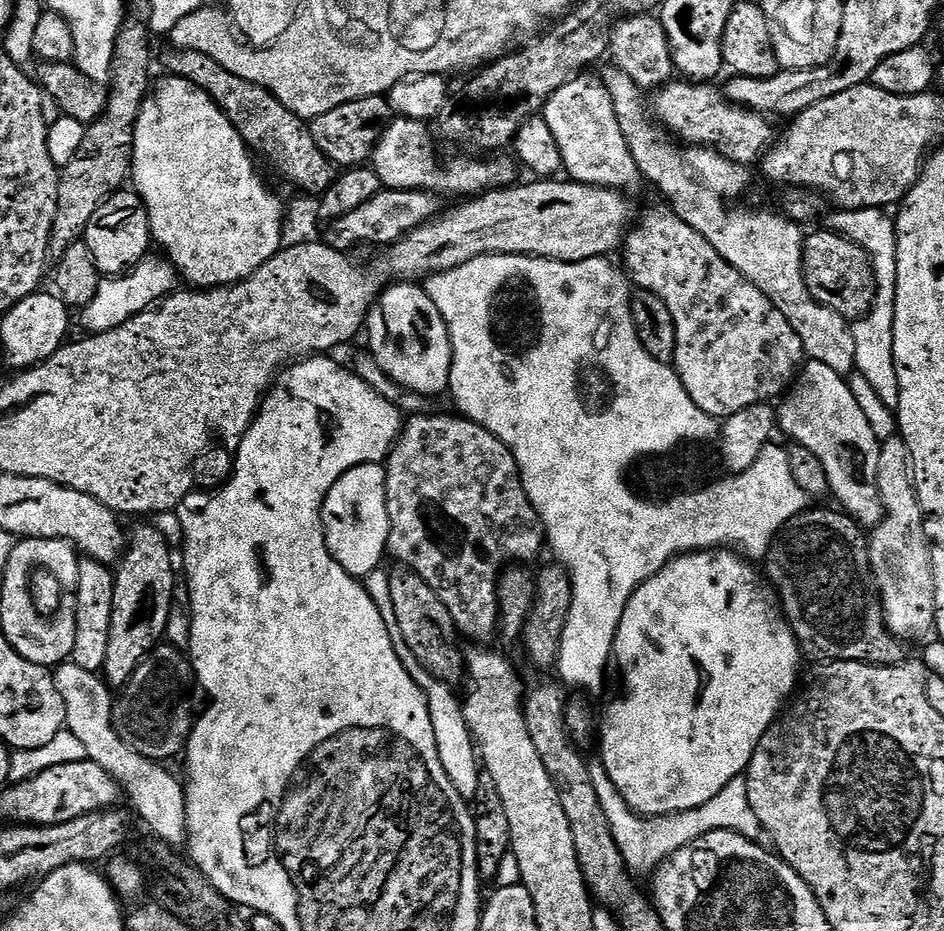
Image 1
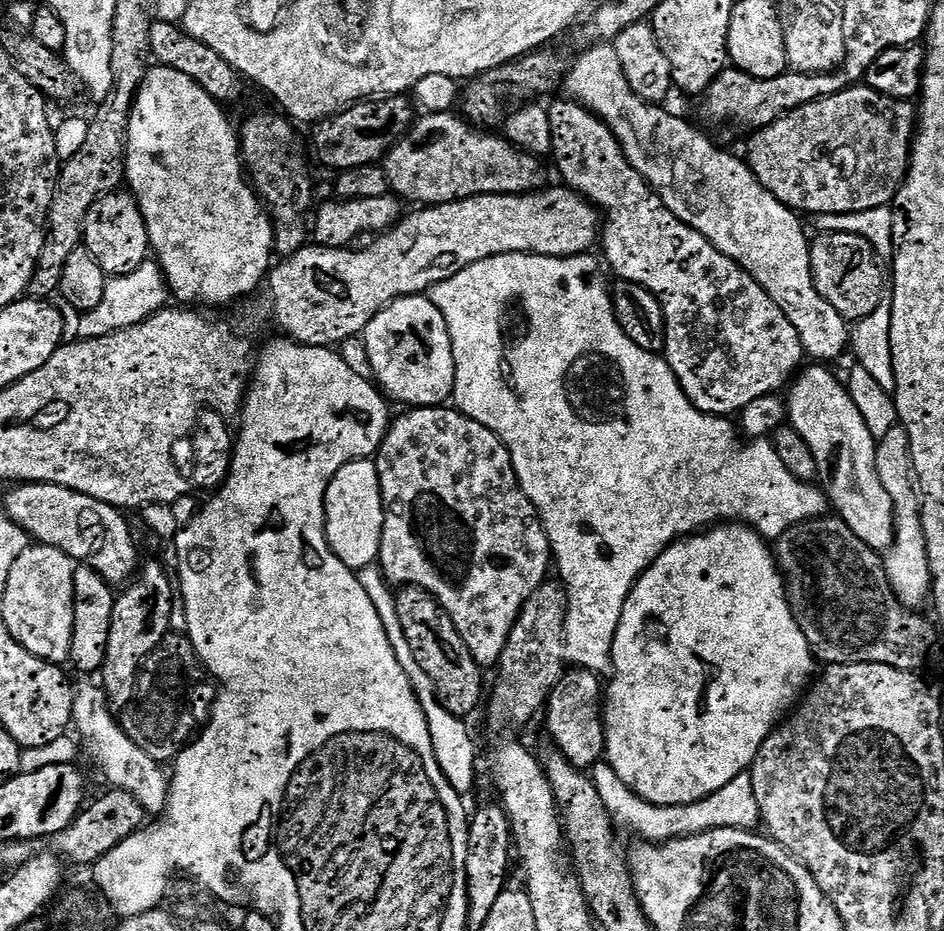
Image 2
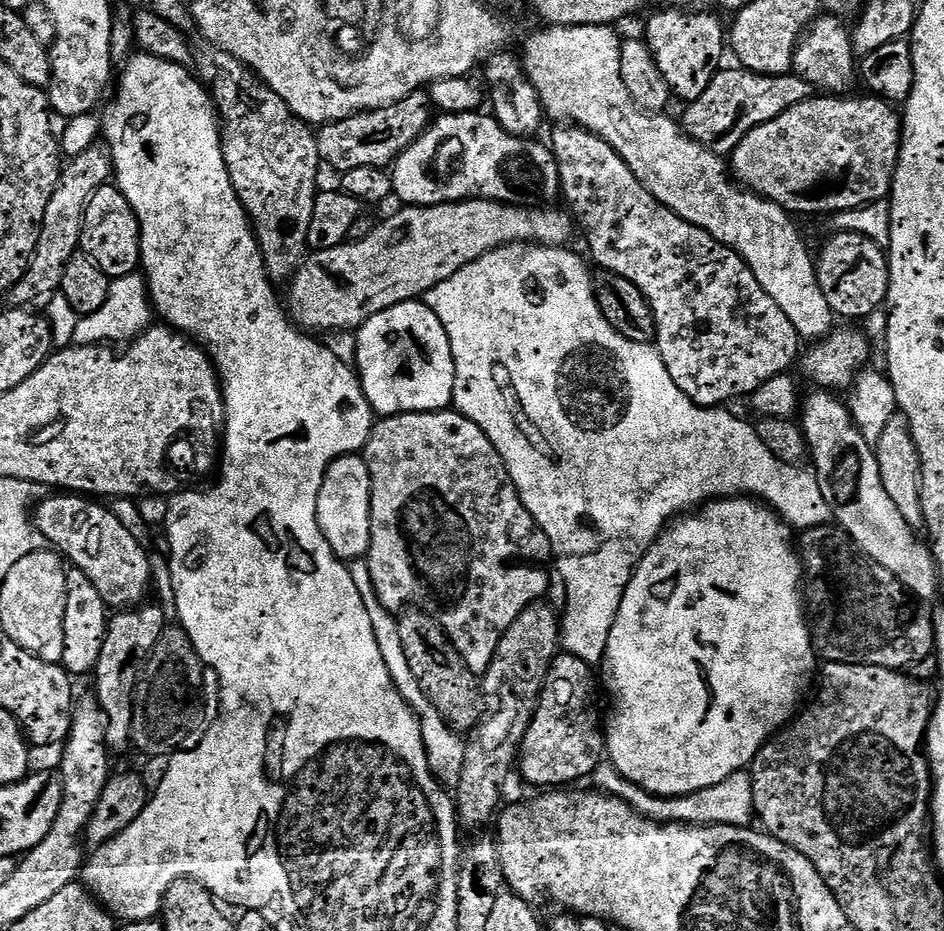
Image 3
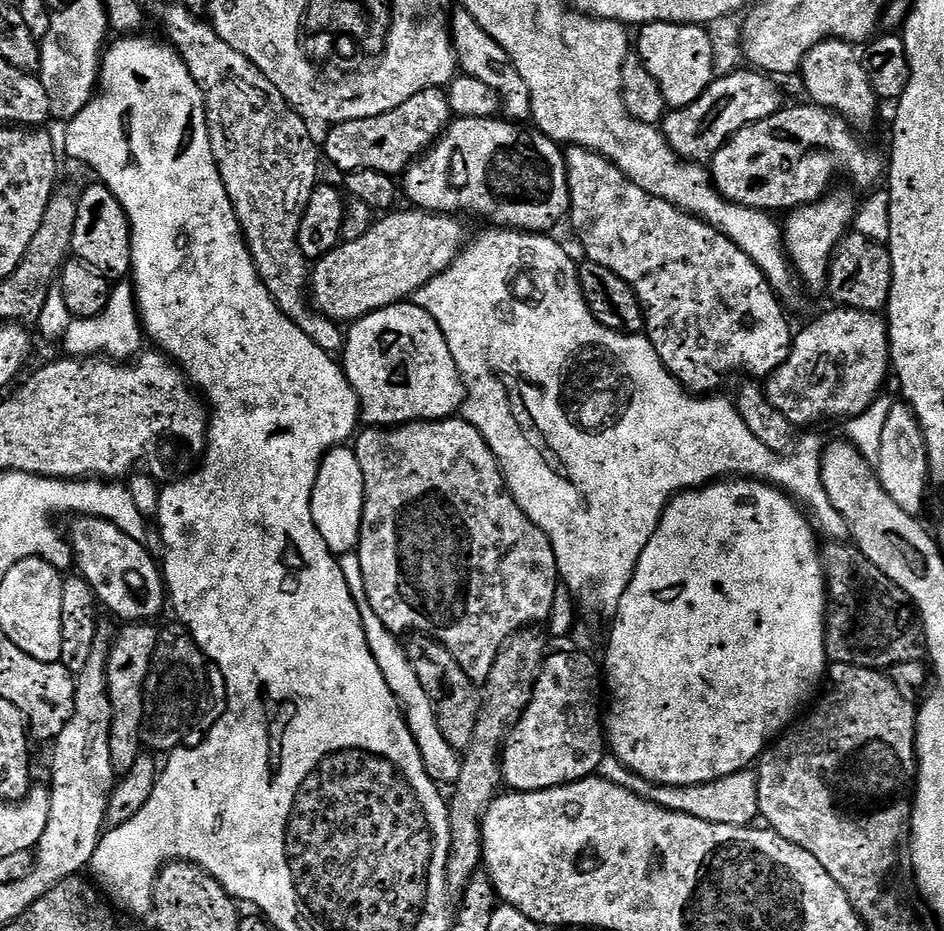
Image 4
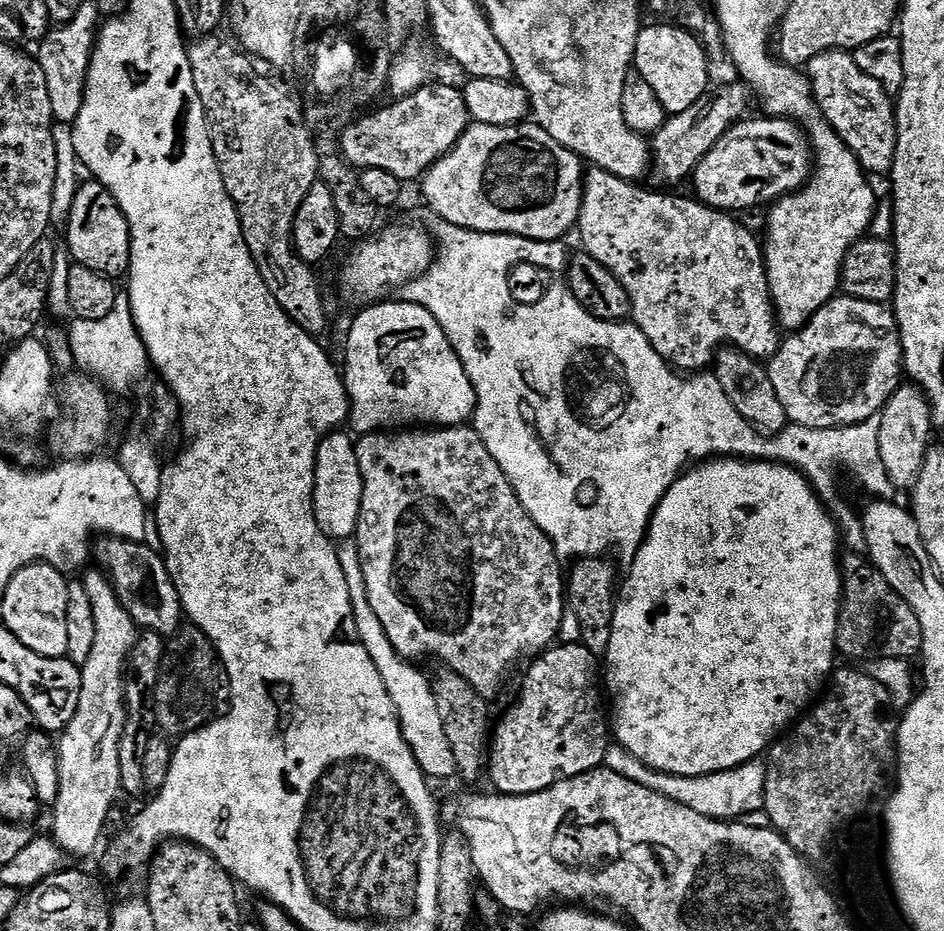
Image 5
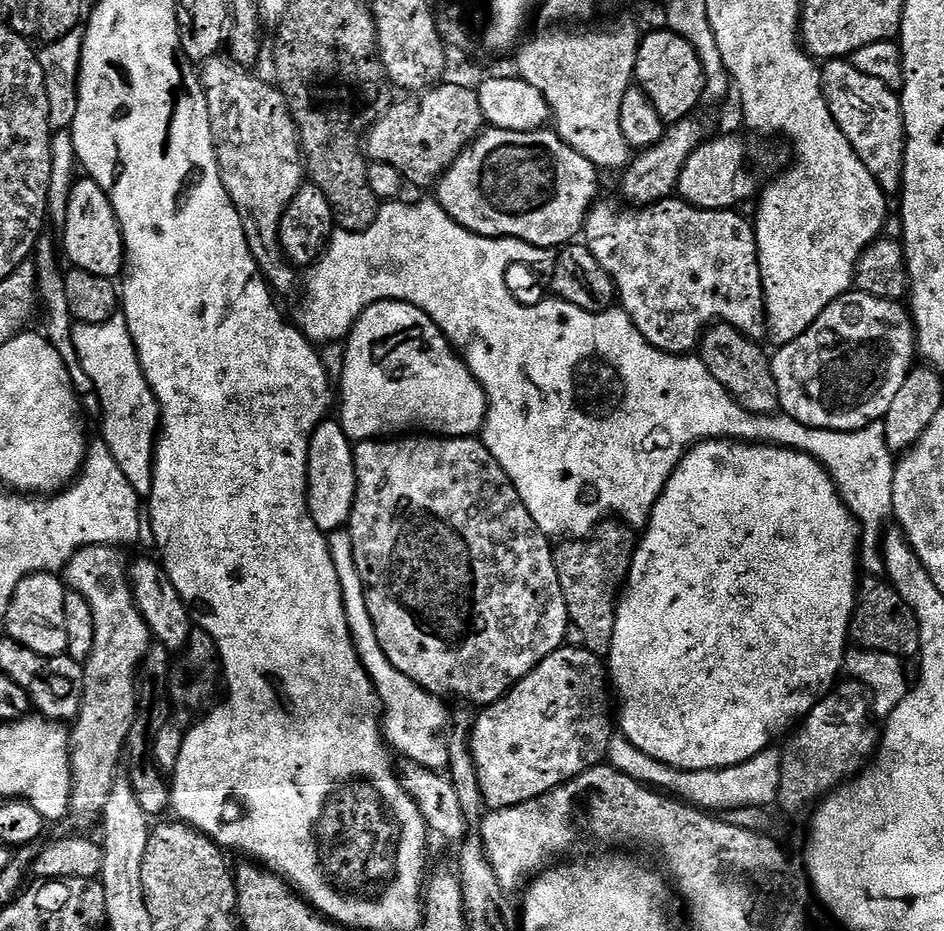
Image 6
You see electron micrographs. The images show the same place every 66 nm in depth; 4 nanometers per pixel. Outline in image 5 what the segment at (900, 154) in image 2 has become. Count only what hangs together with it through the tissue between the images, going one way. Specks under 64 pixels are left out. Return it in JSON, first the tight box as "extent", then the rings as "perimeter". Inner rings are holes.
{"extent":[690,118,814,214],"perimeter":[[[779,118],[748,119],[730,125],[690,177],[700,203],[729,214],[741,214],[747,208],[763,209],[791,192],[799,192],[814,167],[812,146],[800,125]]]}

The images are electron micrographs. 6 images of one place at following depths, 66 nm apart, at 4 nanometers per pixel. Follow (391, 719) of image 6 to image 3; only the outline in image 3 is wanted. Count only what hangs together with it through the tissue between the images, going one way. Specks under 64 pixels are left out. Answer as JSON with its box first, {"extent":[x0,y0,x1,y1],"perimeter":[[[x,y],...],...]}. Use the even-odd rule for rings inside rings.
{"extent":[351,559,466,790],"perimeter":[[[367,559],[351,561],[354,586],[358,586],[358,594],[362,594],[362,602],[370,614],[370,622],[374,626],[374,634],[378,638],[378,646],[382,650],[382,658],[390,670],[390,678],[396,683],[396,689],[404,696],[404,700],[420,718],[420,728],[424,732],[424,746],[428,750],[428,765],[432,767],[432,774],[448,790],[459,789],[462,778],[462,766],[466,762],[466,744],[463,739],[438,714],[438,710],[428,701],[414,673],[410,670],[410,664],[402,650],[402,640],[399,637],[398,620],[387,608],[380,605],[380,599],[376,597],[374,582],[370,578]]]}

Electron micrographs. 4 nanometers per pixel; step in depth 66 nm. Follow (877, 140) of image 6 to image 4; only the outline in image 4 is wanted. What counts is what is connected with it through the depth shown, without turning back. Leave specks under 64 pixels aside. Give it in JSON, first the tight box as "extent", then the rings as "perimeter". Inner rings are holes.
{"extent":[798,40,876,130],"perimeter":[[[823,40],[814,46],[802,62],[798,73],[804,79],[804,88],[808,91],[808,100],[829,112],[837,112],[842,119],[848,121],[853,128],[863,130],[876,120],[876,91],[870,86],[870,78],[866,78],[861,57],[857,49],[845,40]]]}

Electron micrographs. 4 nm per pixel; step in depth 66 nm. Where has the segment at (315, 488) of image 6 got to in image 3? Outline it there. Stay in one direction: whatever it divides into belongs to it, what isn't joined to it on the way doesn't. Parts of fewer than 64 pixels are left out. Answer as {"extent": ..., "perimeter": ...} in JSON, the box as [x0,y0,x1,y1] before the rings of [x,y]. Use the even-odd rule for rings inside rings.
{"extent":[316,455,372,562],"perimeter":[[[363,455],[343,456],[328,467],[328,472],[324,476],[324,485],[316,499],[316,517],[326,542],[330,542],[334,555],[345,562],[367,557],[368,547],[372,541],[372,483],[370,470],[366,466]]]}

